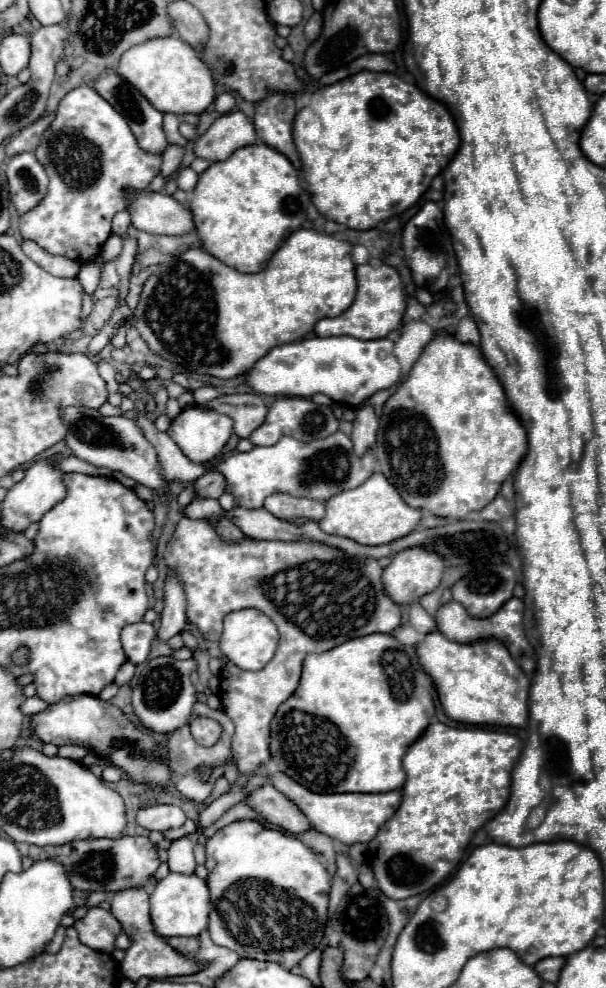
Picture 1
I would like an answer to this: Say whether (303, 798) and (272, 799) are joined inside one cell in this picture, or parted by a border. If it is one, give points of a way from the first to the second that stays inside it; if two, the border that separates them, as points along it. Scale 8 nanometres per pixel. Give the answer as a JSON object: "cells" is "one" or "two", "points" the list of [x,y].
{"cells":"two","points":[[269,783],[272,783],[276,790],[279,790],[300,809],[300,812],[308,819],[311,829]]}

